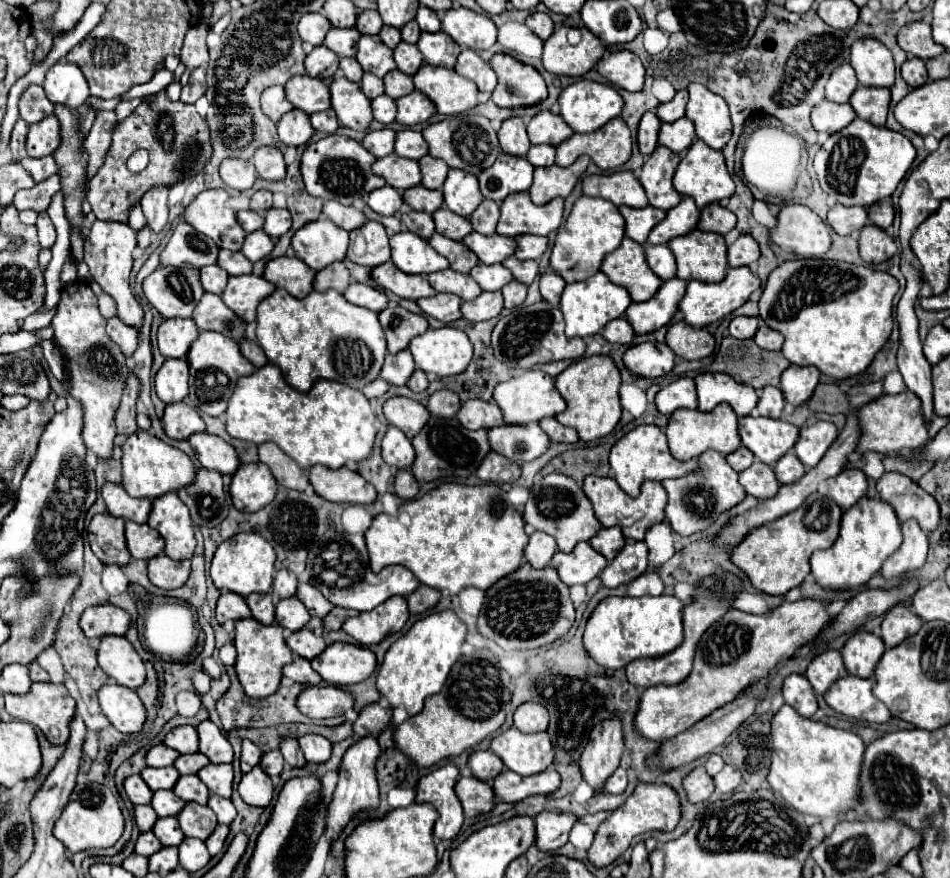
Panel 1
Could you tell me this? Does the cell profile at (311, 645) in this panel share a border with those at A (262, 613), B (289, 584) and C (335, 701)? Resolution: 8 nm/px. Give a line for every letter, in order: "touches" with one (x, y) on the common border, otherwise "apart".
A: apart
B: apart
C: apart

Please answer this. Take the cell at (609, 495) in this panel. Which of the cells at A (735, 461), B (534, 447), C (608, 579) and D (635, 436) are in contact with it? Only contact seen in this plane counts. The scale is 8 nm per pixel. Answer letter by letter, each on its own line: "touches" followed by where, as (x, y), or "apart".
A: apart
B: apart
C: touches (635, 540)
D: touches (638, 490)

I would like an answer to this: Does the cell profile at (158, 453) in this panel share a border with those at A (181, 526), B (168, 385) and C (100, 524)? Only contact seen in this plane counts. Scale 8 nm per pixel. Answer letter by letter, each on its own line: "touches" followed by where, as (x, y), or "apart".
A: touches (164, 494)
B: apart
C: apart

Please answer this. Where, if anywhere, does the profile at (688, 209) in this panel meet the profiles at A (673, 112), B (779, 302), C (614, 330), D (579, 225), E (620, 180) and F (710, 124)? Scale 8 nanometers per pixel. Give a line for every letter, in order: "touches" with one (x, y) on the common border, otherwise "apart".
A: apart
B: apart
C: apart
D: apart
E: apart
F: apart

